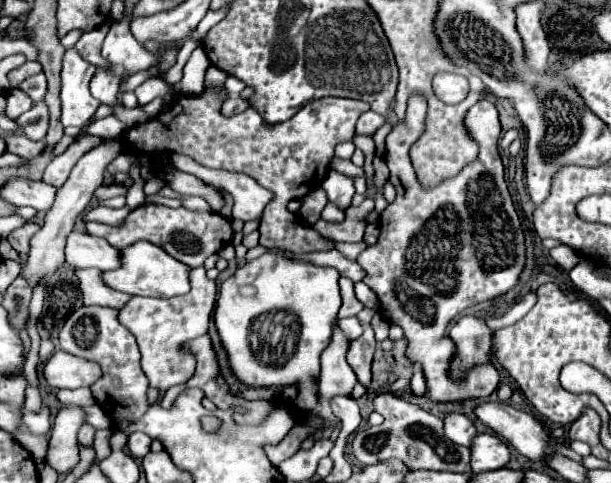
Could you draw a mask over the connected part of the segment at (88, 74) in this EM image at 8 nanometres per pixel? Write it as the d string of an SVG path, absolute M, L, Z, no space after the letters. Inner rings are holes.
M76 47L66 49L61 71L61 117L62 125L80 127L88 125L88 119L100 107L100 101L94 101L88 83L94 75L96 67L88 63Z

